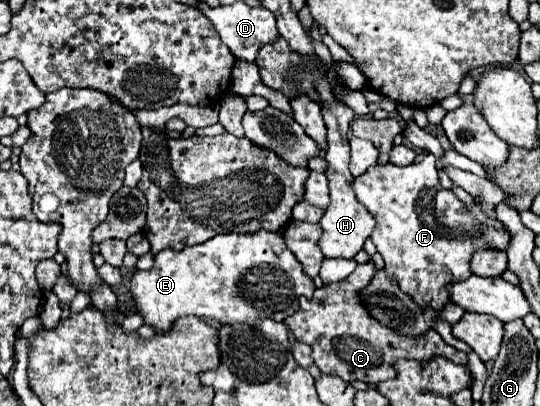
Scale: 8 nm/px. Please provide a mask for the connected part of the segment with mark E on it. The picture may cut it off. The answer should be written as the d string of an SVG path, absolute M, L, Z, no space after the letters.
M249 232L249 234L219 234L203 244L185 248L185 250L163 250L155 256L155 266L149 272L137 270L131 280L131 294L137 306L137 312L143 316L145 324L153 326L155 332L169 332L171 324L179 316L199 316L211 324L233 324L247 322L257 324L263 318L283 322L291 312L299 310L299 298L305 296L311 300L315 292L313 280L303 272L301 262L285 246L281 232Z

